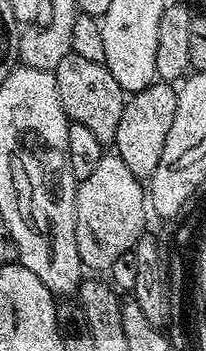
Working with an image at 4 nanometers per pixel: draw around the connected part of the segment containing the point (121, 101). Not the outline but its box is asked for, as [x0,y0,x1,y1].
[55,52,127,144]

